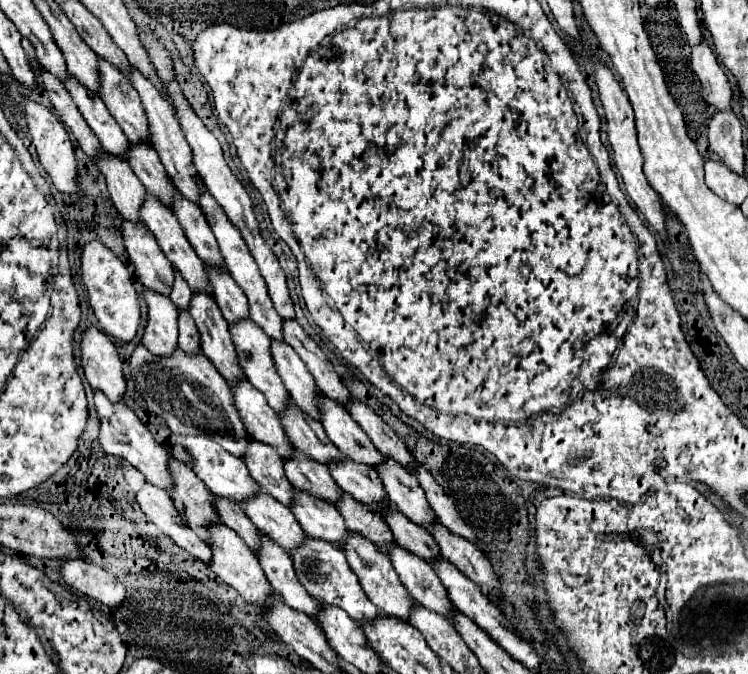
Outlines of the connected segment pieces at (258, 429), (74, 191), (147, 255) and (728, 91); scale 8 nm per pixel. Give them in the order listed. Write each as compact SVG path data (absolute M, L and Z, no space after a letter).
M246 378L230 386L230 392L248 434L252 434L252 438L260 438L260 442L276 446L280 454L288 454L288 450L292 450L292 444L288 442L288 436L280 426L280 418L268 406L264 394L260 394L260 390L256 390Z
M22 98L22 110L24 110L26 122L28 122L32 144L36 146L38 160L40 160L42 168L46 170L46 174L50 176L52 184L60 192L70 194L72 198L78 198L80 192L78 192L78 186L76 186L76 156L74 156L74 148L72 148L72 142L68 138L66 126L46 106L42 106L42 104L34 102L34 100Z
M122 218L122 238L126 252L136 268L140 282L164 296L170 296L174 270L168 258L160 254L160 246L154 234L142 222L128 222Z
M704 42L704 46L696 46L690 56L690 72L702 84L702 98L706 104L718 110L732 110L732 86L728 82L726 72L720 68L714 52Z

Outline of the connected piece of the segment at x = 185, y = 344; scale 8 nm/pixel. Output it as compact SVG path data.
M178 310L178 330L180 330L180 340L178 346L182 350L200 350L200 334L196 330L196 324L192 322L192 316L186 310Z

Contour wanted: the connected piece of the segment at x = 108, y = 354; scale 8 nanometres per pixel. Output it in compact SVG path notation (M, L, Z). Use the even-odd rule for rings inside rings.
M88 328L80 340L80 352L88 384L94 390L102 390L112 402L122 400L126 380L122 374L122 362L110 338L98 328Z

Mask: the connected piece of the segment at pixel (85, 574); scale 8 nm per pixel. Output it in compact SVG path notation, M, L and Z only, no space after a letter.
M80 558L64 560L60 564L60 576L68 588L100 600L106 606L118 606L126 596L124 584L120 584L110 572Z

